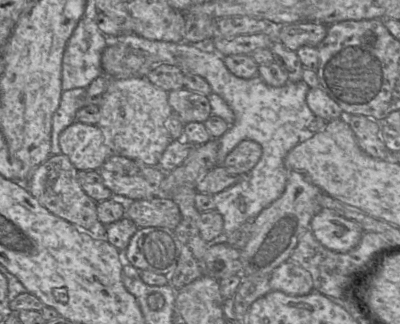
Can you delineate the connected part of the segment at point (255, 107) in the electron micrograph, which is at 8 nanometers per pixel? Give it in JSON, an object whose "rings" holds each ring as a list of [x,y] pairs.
{"rings":[[[121,33],[106,36],[107,43],[122,43],[132,48],[147,51],[149,55],[138,71],[145,77],[161,64],[176,65],[184,73],[203,77],[211,86],[213,93],[219,95],[231,108],[235,120],[228,130],[219,137],[217,166],[222,166],[228,154],[242,141],[251,140],[260,144],[262,155],[254,168],[242,176],[242,179],[228,189],[213,196],[215,210],[224,220],[223,233],[216,243],[225,243],[225,238],[241,224],[254,220],[258,214],[277,200],[284,192],[288,180],[288,171],[284,166],[286,155],[303,140],[303,132],[308,129],[315,115],[306,103],[310,89],[303,80],[287,82],[281,87],[267,85],[259,75],[243,79],[232,74],[223,62],[223,57],[212,48],[212,40],[206,44],[192,45],[186,42],[165,42],[143,38],[134,33]]]}

